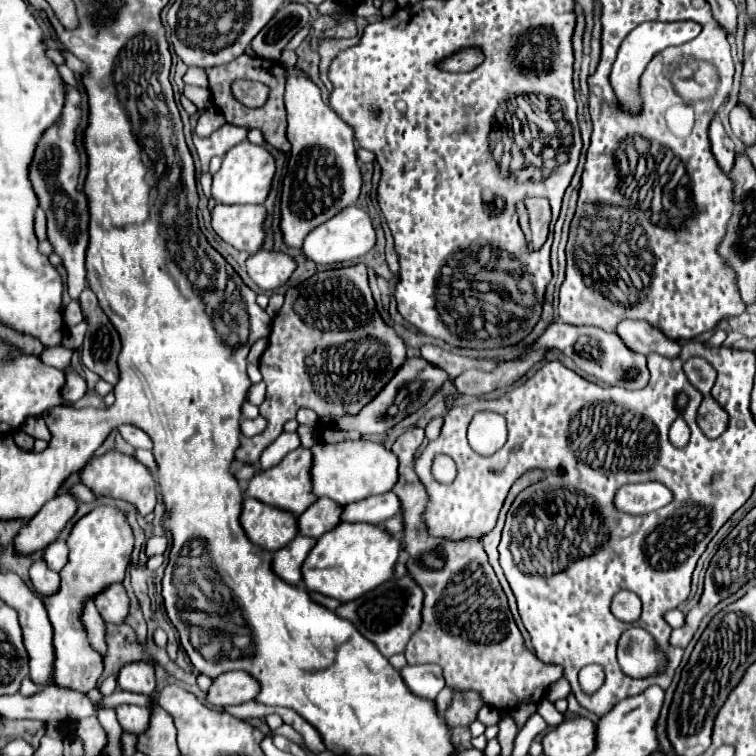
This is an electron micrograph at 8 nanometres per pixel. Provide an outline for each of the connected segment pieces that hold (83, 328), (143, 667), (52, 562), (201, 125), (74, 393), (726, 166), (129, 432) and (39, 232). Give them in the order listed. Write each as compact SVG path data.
M86 320L79 323L77 326L69 328L66 336L62 339L61 344L76 350L83 344L84 338L88 331L88 323Z
M130 662L124 664L116 676L118 688L152 696L156 690L156 678L154 678L154 666L150 662Z
M56 540L44 548L44 560L54 572L60 572L68 560L68 546L64 540Z
M210 106L208 110L204 110L198 118L198 124L196 124L196 134L206 138L210 136L212 132L216 132L218 128L222 128L226 124L226 118L220 114L220 110L216 110L216 106Z
M66 368L64 374L66 374L66 384L62 388L62 396L64 396L64 402L74 404L76 400L80 400L84 396L86 380L78 372L74 372L74 368Z
M716 116L708 128L708 138L710 138L710 150L712 150L712 156L716 158L718 166L730 174L732 170L732 164L734 164L734 156L736 156L736 150L734 150L734 142L730 140L730 136L726 134L720 118Z
M124 424L124 426L118 428L118 432L120 432L122 438L124 438L128 444L132 444L134 448L146 448L146 450L152 450L152 440L148 438L146 432L138 430L136 426Z
M42 208L36 210L36 236L40 242L46 240L46 214Z

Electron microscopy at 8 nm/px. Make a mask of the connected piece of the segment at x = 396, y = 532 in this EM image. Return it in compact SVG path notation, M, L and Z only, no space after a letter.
M396 515L385 523L385 528L392 536L400 536L403 533L403 519L401 515Z

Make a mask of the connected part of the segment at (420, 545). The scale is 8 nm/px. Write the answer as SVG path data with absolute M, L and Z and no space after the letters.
M416 427L394 442L394 452L400 460L400 478L392 490L398 494L402 502L400 514L404 516L406 522L402 546L410 554L408 572L422 586L426 594L424 610L422 610L422 626L408 642L406 660L408 664L440 664L446 686L452 688L452 692L474 690L480 694L484 704L496 710L512 710L522 702L538 704L546 696L548 686L562 678L562 666L544 664L532 652L526 654L524 638L514 622L512 612L508 614L506 594L488 562L488 556L482 548L482 540L464 538L464 542L452 542L448 538L432 538L428 534L428 528L424 526L424 506L428 504L428 492L424 490L420 478L416 478L414 474L414 454L420 442L425 439L424 433L424 428Z

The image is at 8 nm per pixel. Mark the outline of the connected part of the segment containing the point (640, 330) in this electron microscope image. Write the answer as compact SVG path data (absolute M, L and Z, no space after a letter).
M622 320L616 328L616 334L628 348L644 356L656 352L666 358L678 358L682 350L676 340L666 338L658 328L650 326L644 320Z

